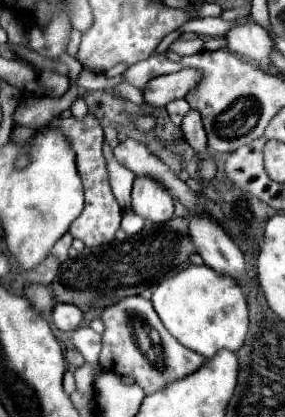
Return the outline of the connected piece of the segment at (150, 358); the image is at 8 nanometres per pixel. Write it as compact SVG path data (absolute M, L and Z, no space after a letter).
M141 295L125 297L115 305L105 307L101 313L101 319L105 323L101 357L97 365L85 363L75 371L75 381L79 391L89 391L93 387L93 371L97 367L113 371L117 375L133 375L137 385L145 391L145 395L151 395L167 387L169 383L195 373L207 363L203 355L183 347L179 341L173 339L173 335L163 327L161 319L155 315L151 301L143 299Z

